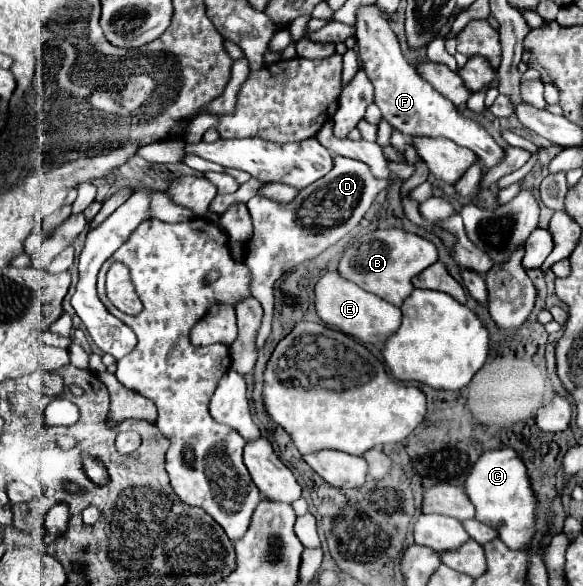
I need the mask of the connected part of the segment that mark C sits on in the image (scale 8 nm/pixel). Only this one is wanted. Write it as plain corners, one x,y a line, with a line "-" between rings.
505,447
483,451
471,467
463,487
475,505
475,519
479,523
493,527
509,549
529,549
529,541
535,533
535,497
529,487
527,469
513,449

